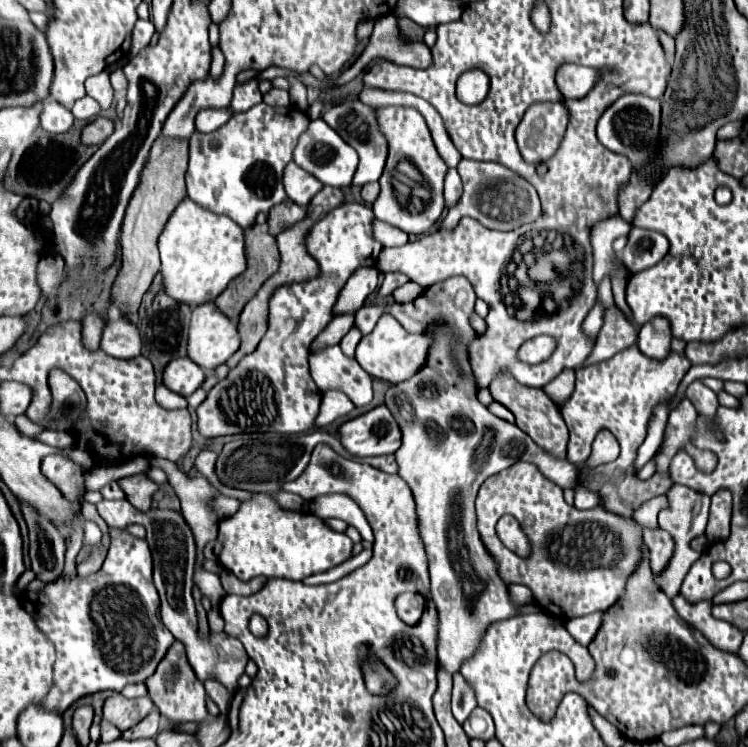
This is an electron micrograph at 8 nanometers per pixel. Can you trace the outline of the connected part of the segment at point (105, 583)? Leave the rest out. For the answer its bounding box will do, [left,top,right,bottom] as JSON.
[35,529,175,713]

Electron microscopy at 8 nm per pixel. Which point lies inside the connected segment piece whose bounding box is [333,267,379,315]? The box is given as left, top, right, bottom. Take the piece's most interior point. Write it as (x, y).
(362, 282)

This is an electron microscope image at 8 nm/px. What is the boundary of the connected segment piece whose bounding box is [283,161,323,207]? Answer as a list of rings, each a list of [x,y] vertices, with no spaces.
[[[289,163],[285,167],[285,175],[283,175],[283,185],[287,191],[287,197],[291,197],[291,201],[299,203],[301,207],[307,207],[309,201],[313,199],[315,193],[321,191],[321,183],[319,179],[315,179],[313,175],[307,175],[307,171],[303,171],[297,163]]]

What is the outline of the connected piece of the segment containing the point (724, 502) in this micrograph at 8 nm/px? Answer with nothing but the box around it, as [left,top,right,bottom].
[705,489,731,539]

